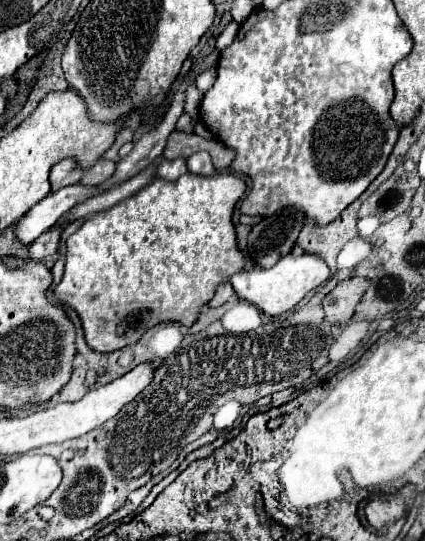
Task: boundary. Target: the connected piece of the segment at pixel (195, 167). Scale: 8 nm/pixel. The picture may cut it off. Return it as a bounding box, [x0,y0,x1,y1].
[187,151,215,175]

